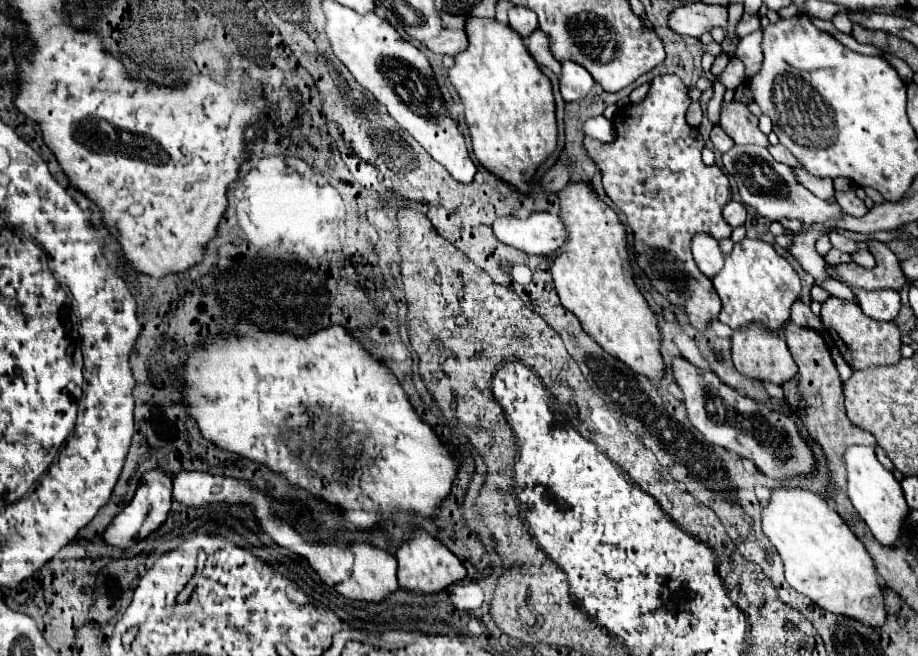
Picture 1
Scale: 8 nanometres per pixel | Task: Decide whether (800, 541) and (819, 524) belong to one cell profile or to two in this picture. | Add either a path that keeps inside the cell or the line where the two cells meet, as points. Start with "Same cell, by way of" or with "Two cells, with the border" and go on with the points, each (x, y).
Same cell, by way of (808, 531)

